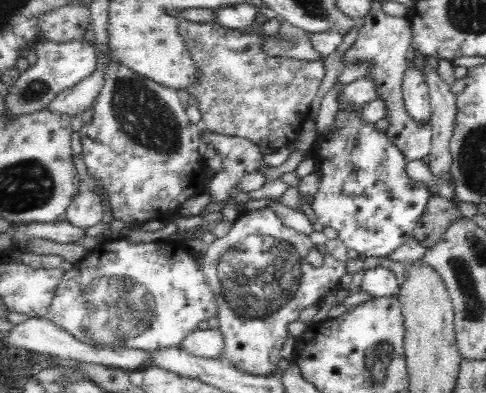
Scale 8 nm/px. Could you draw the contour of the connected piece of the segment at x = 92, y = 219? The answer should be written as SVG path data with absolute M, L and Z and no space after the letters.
M92 191L78 192L65 210L66 222L83 232L103 220L100 197Z

